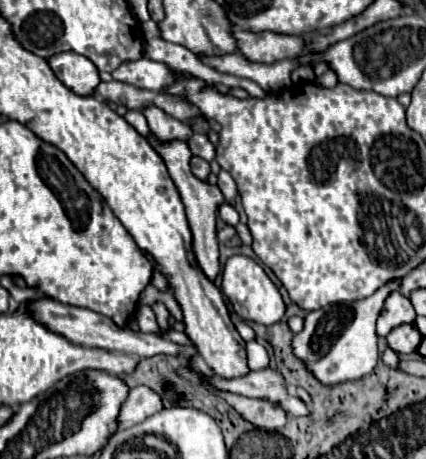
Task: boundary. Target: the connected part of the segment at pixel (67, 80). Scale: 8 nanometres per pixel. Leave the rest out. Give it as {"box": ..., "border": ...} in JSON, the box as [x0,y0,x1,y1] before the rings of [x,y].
{"box":[48,52,100,96],"border":[[[62,52],[50,58],[48,64],[54,70],[56,78],[80,96],[92,96],[96,86],[100,84],[98,68],[86,56],[74,52]]]}

